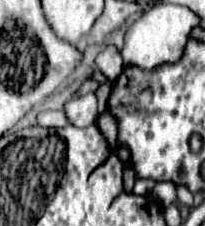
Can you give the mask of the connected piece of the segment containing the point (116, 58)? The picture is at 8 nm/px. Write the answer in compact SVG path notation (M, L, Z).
M106 46L98 56L96 56L96 66L98 70L108 78L108 80L116 80L120 70L122 70L122 58L116 46Z

